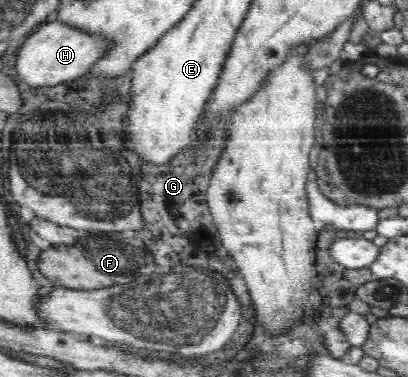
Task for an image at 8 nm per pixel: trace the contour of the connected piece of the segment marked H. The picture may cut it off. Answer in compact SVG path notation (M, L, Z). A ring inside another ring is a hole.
M58 18L38 26L36 32L24 42L17 56L16 70L29 86L64 84L70 78L88 74L108 54L114 54L114 50L116 39L104 31L84 29Z

